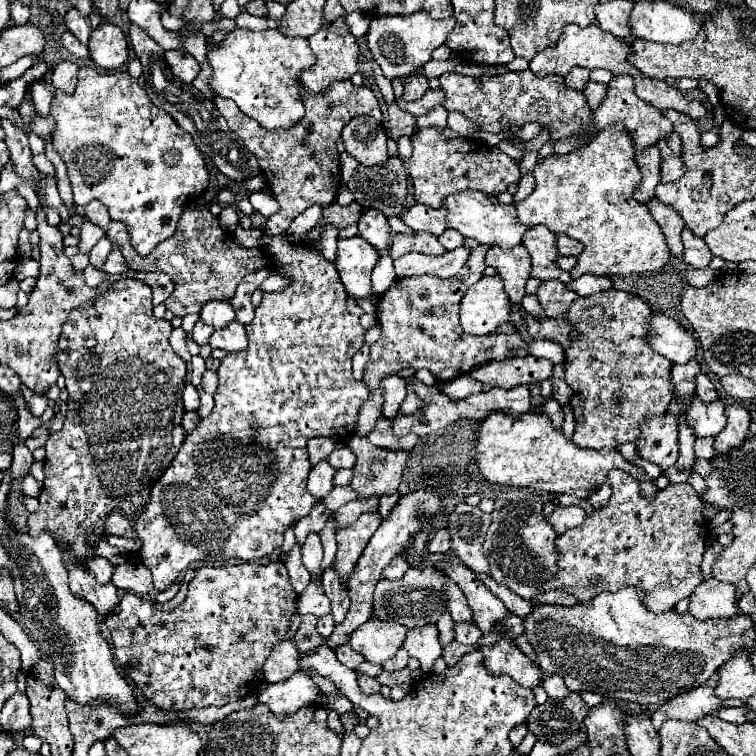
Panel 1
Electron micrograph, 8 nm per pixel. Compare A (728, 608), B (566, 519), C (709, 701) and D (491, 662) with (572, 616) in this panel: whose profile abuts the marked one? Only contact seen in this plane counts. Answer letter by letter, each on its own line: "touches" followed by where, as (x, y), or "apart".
A: touches (713, 618)
B: apart
C: touches (682, 693)
D: touches (540, 668)

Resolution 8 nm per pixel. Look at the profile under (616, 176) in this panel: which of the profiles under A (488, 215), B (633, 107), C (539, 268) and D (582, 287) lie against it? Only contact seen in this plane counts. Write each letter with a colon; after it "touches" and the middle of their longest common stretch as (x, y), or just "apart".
A: touches (517, 217)
B: touches (628, 132)
C: touches (545, 227)
D: touches (591, 273)

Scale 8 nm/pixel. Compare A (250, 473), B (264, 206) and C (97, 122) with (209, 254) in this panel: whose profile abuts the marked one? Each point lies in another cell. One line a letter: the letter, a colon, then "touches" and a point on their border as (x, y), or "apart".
A: touches (268, 250)
B: apart
C: touches (159, 242)

